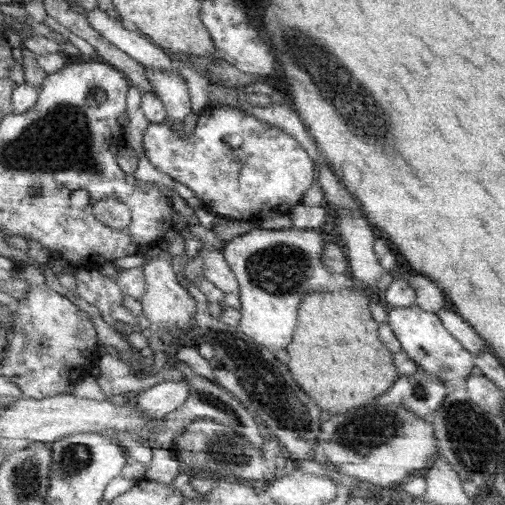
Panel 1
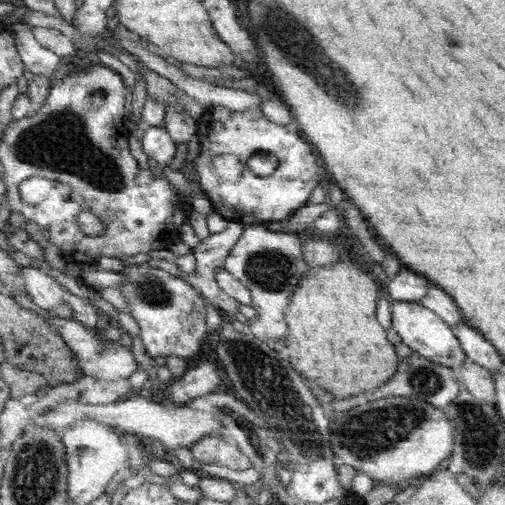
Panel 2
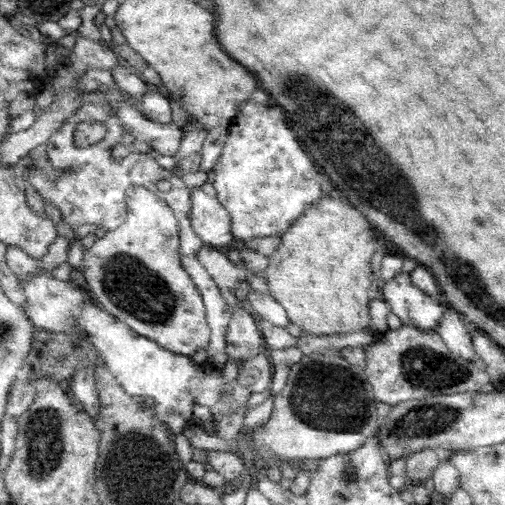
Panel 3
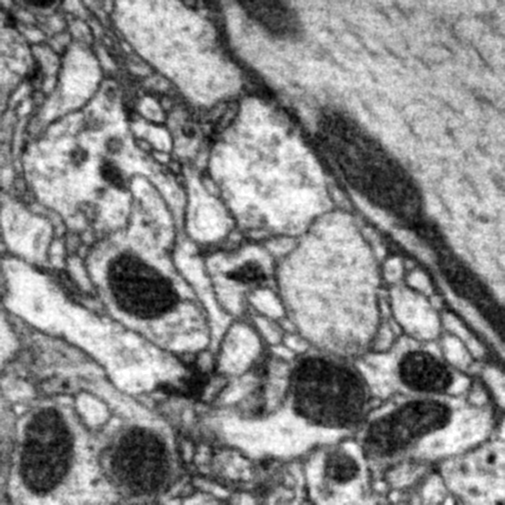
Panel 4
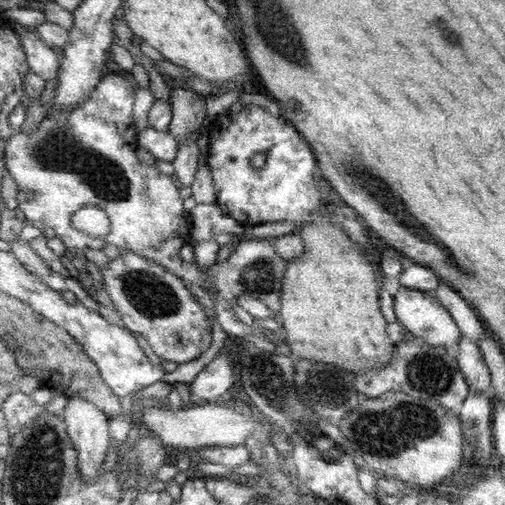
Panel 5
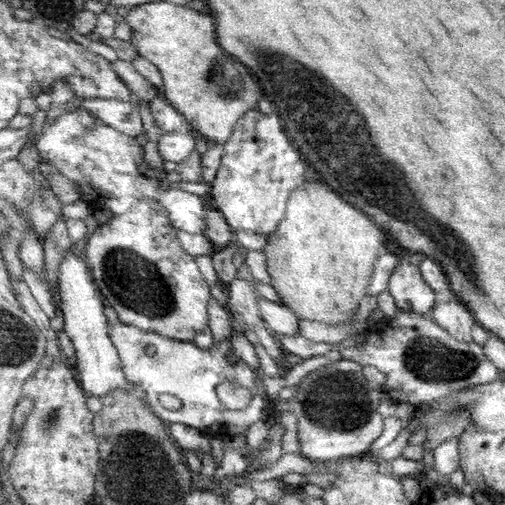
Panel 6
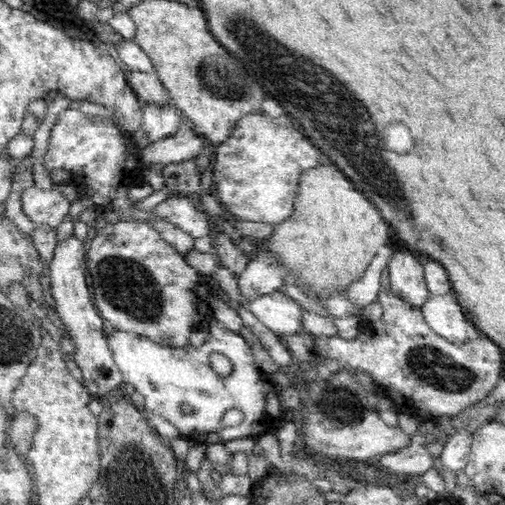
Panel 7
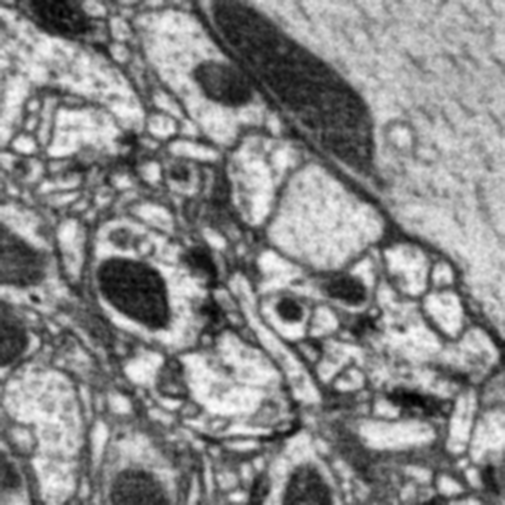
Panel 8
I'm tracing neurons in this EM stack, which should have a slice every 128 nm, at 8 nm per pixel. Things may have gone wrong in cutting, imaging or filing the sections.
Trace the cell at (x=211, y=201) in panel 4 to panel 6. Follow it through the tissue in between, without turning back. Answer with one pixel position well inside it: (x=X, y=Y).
(x=218, y=230)

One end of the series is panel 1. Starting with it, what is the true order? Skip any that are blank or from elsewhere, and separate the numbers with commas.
1, 2, 5, 4, 3, 6, 7, 8

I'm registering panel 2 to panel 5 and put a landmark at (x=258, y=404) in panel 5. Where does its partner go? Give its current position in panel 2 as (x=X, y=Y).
(x=259, y=410)

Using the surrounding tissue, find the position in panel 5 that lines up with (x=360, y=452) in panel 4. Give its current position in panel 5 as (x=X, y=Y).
(x=358, y=446)

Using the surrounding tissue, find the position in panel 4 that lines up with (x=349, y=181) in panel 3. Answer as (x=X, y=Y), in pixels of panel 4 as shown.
(x=354, y=180)

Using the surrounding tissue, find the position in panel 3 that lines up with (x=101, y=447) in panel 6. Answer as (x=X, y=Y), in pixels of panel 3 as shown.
(x=97, y=452)

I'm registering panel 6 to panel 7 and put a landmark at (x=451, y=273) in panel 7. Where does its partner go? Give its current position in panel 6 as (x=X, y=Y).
(x=458, y=266)

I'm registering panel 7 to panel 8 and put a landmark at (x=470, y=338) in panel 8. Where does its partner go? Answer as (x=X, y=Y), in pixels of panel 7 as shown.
(x=470, y=340)

